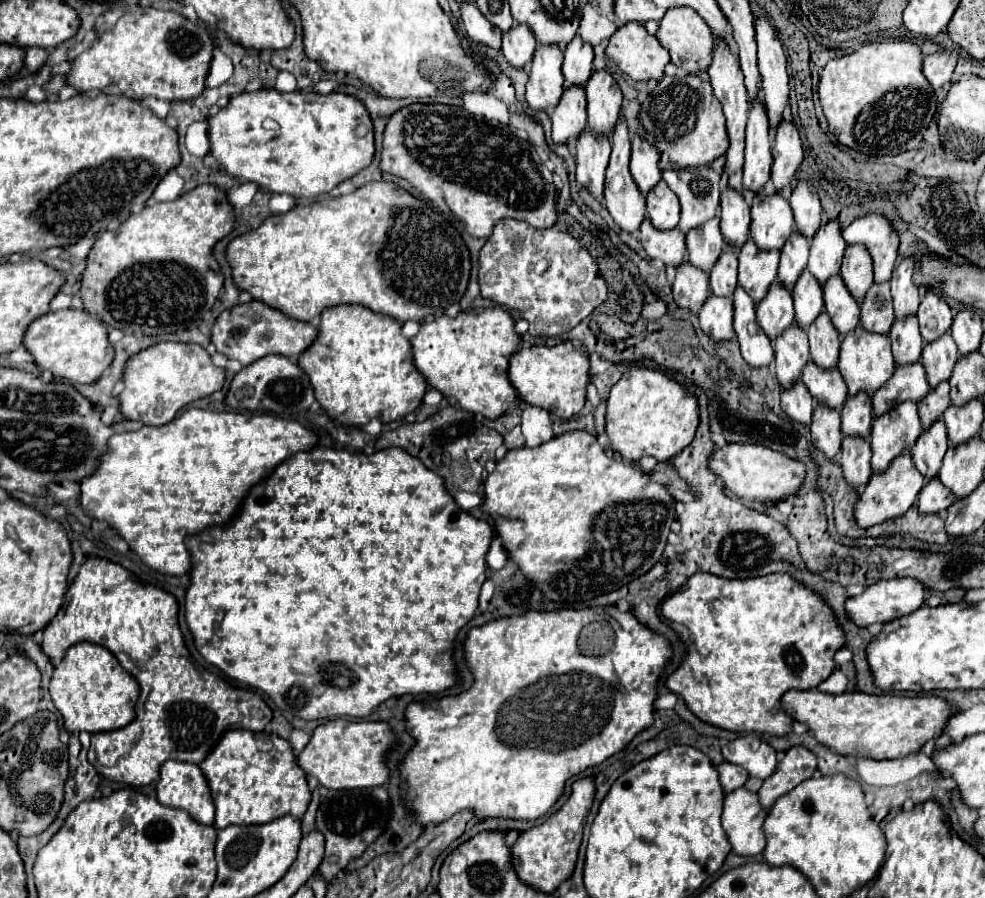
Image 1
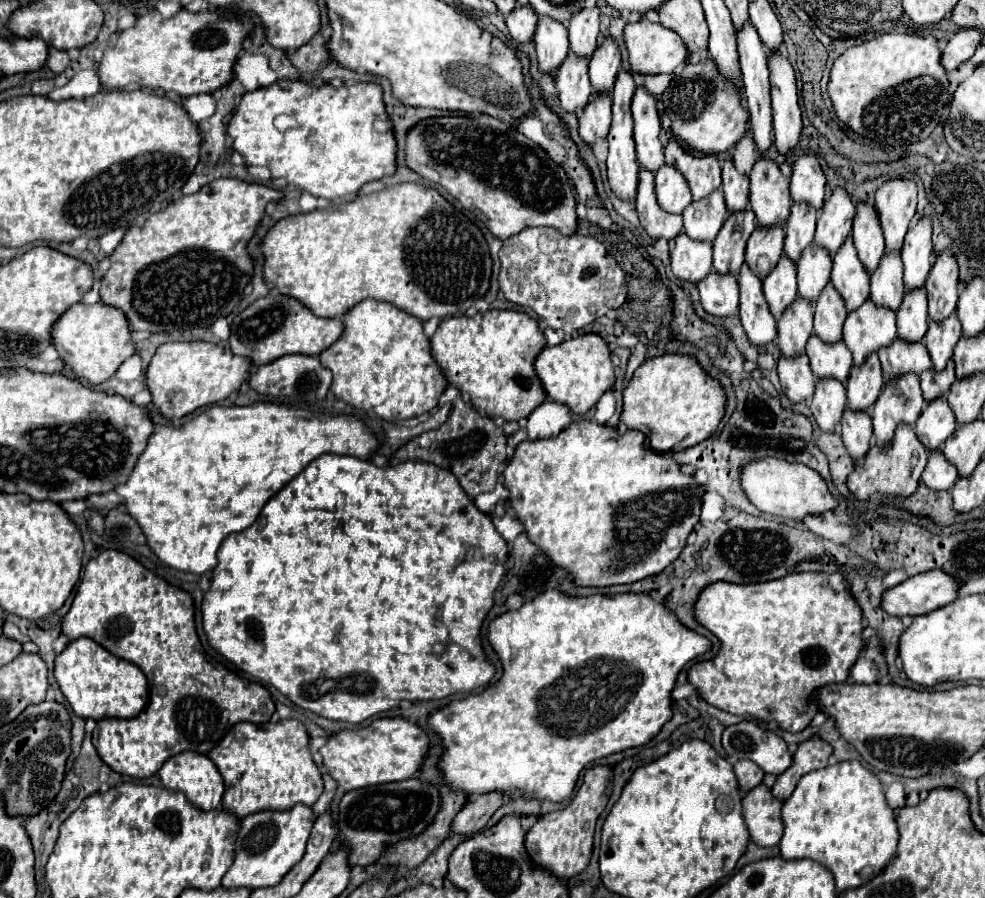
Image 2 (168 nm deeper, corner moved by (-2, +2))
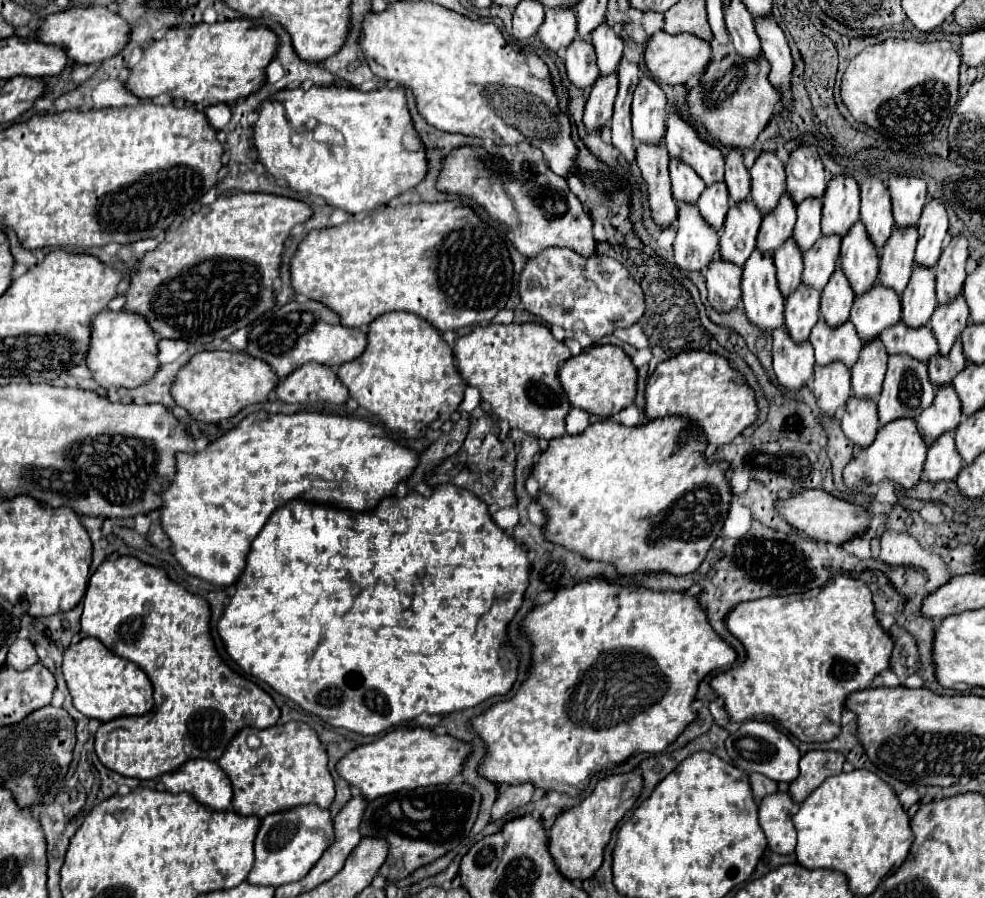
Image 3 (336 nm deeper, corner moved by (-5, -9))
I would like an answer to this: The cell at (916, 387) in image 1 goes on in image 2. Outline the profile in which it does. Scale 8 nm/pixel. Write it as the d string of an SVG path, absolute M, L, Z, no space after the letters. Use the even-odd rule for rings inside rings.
M896 338L892 344L880 348L878 354L880 354L880 362L882 362L886 380L900 376L904 372L920 374L920 372L924 372L924 368L932 368L930 354L922 342L910 344L906 340Z

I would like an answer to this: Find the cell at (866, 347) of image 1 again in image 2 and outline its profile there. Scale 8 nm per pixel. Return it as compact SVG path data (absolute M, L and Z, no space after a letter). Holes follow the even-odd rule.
M870 298L852 310L844 322L844 342L854 356L854 364L862 364L872 352L896 338L896 312L876 306Z

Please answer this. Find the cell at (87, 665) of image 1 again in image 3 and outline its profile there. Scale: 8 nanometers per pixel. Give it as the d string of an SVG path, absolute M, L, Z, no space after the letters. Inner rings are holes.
M85 637L77 645L71 645L65 651L61 669L75 709L89 719L105 723L117 717L145 715L153 707L153 687L143 669L113 655L101 641L93 637Z

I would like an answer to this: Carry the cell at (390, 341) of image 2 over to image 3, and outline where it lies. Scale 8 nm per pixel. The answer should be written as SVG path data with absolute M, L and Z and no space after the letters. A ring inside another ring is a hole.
M403 311L377 317L367 327L365 351L357 359L343 363L337 377L349 389L349 397L377 415L397 439L417 439L427 429L441 429L457 411L467 387L457 373L451 347L439 331L425 319Z

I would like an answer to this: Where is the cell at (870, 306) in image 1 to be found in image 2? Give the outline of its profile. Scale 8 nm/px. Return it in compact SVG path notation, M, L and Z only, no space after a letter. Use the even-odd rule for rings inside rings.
M900 250L884 252L878 268L872 272L872 288L870 298L880 304L896 310L904 298L904 280L902 280L904 264Z

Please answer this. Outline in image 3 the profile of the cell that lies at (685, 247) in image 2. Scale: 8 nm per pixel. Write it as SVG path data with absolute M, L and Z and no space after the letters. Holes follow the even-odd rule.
M679 203L679 229L675 237L673 259L683 271L703 273L719 251L719 235L703 221L695 205Z

